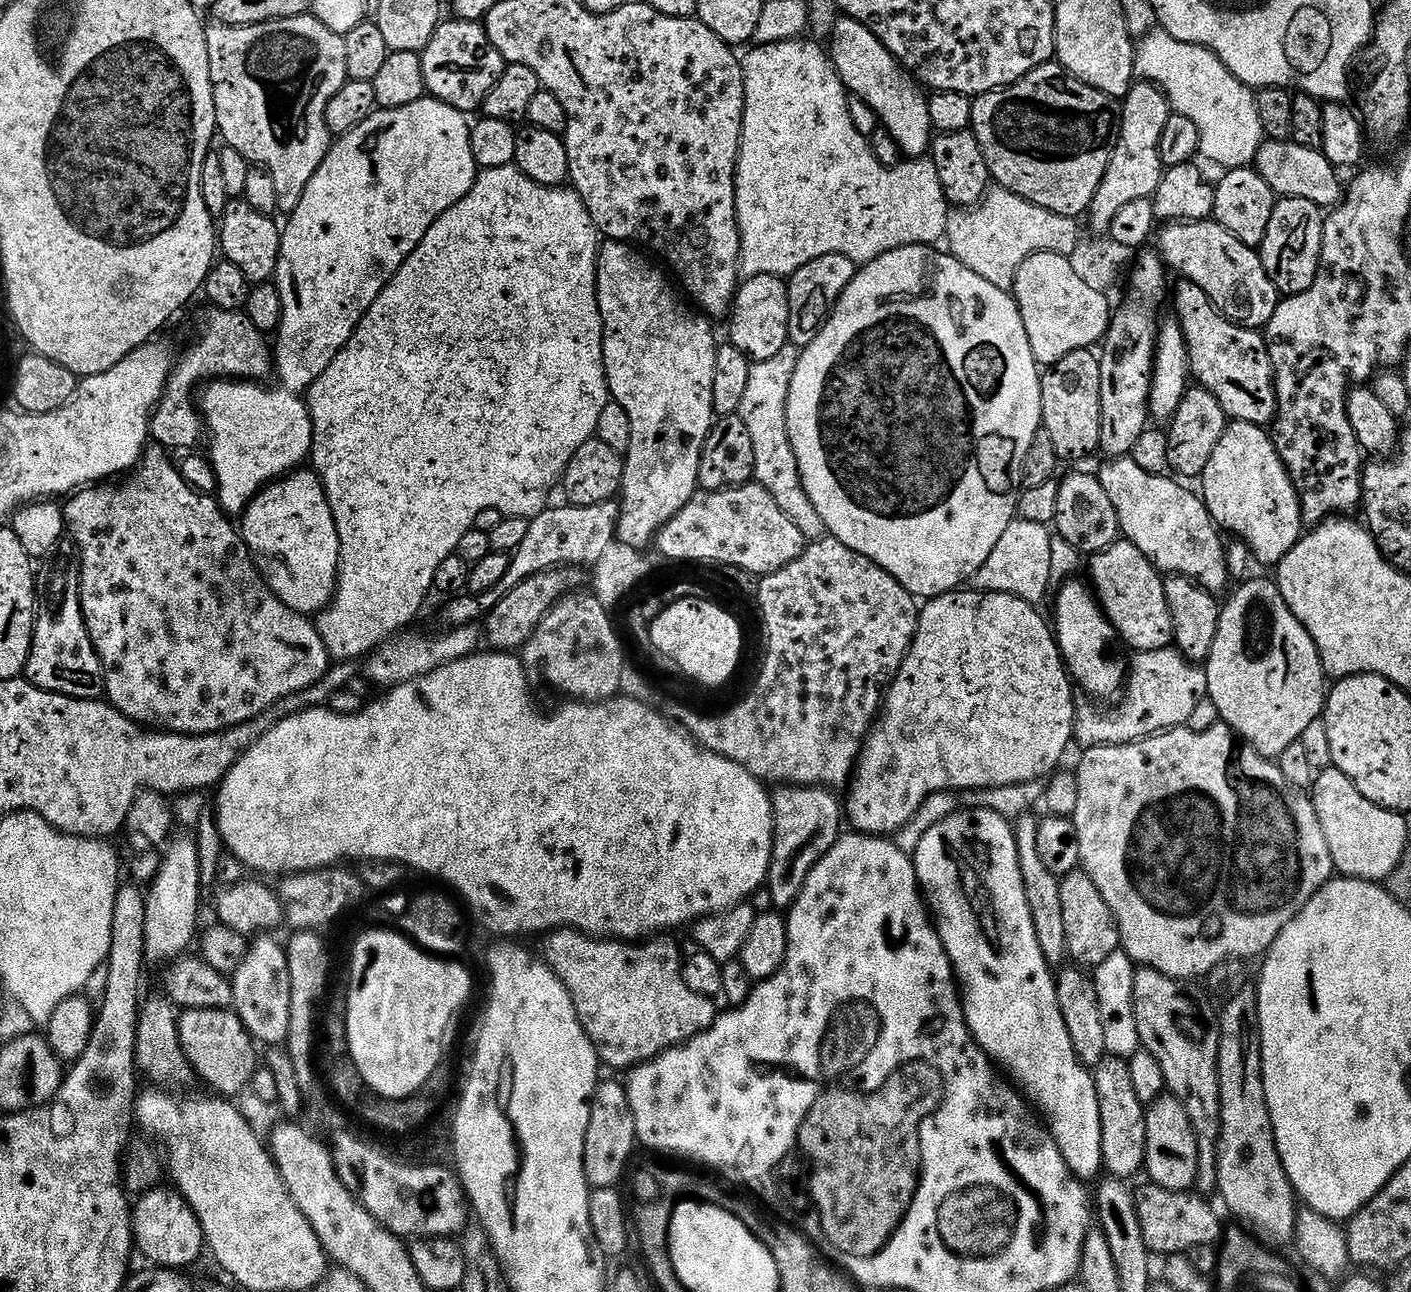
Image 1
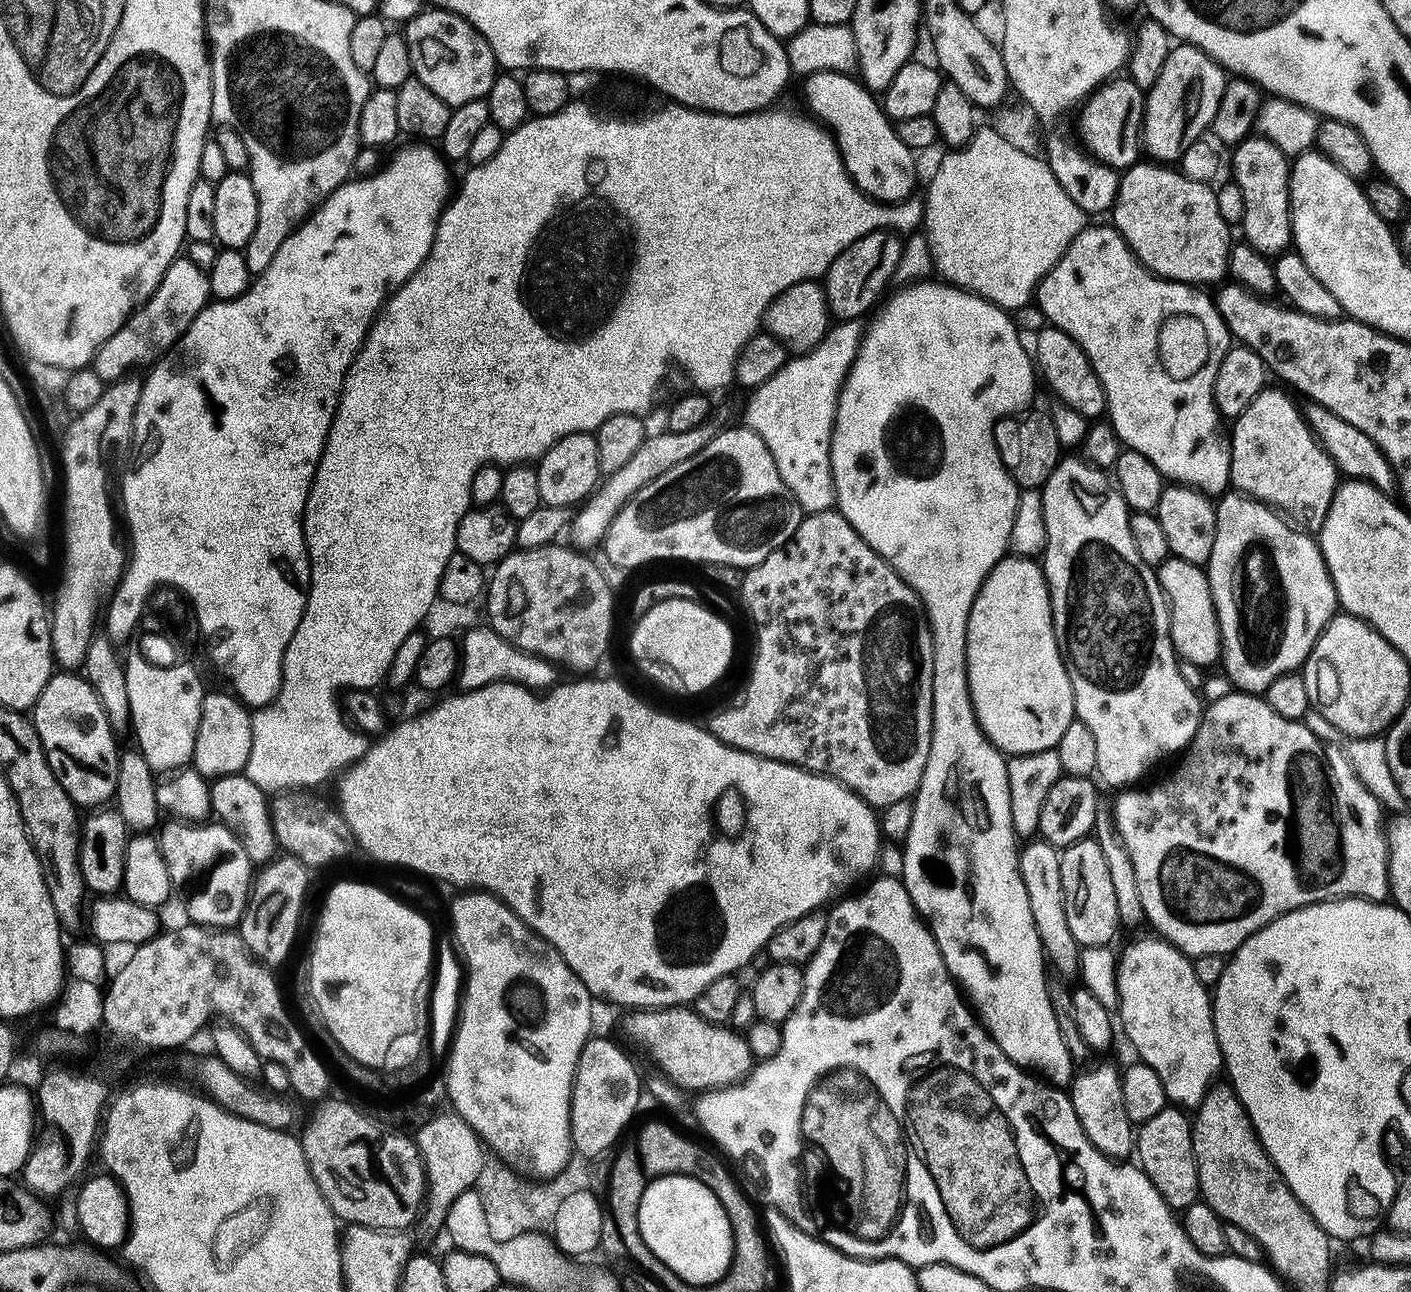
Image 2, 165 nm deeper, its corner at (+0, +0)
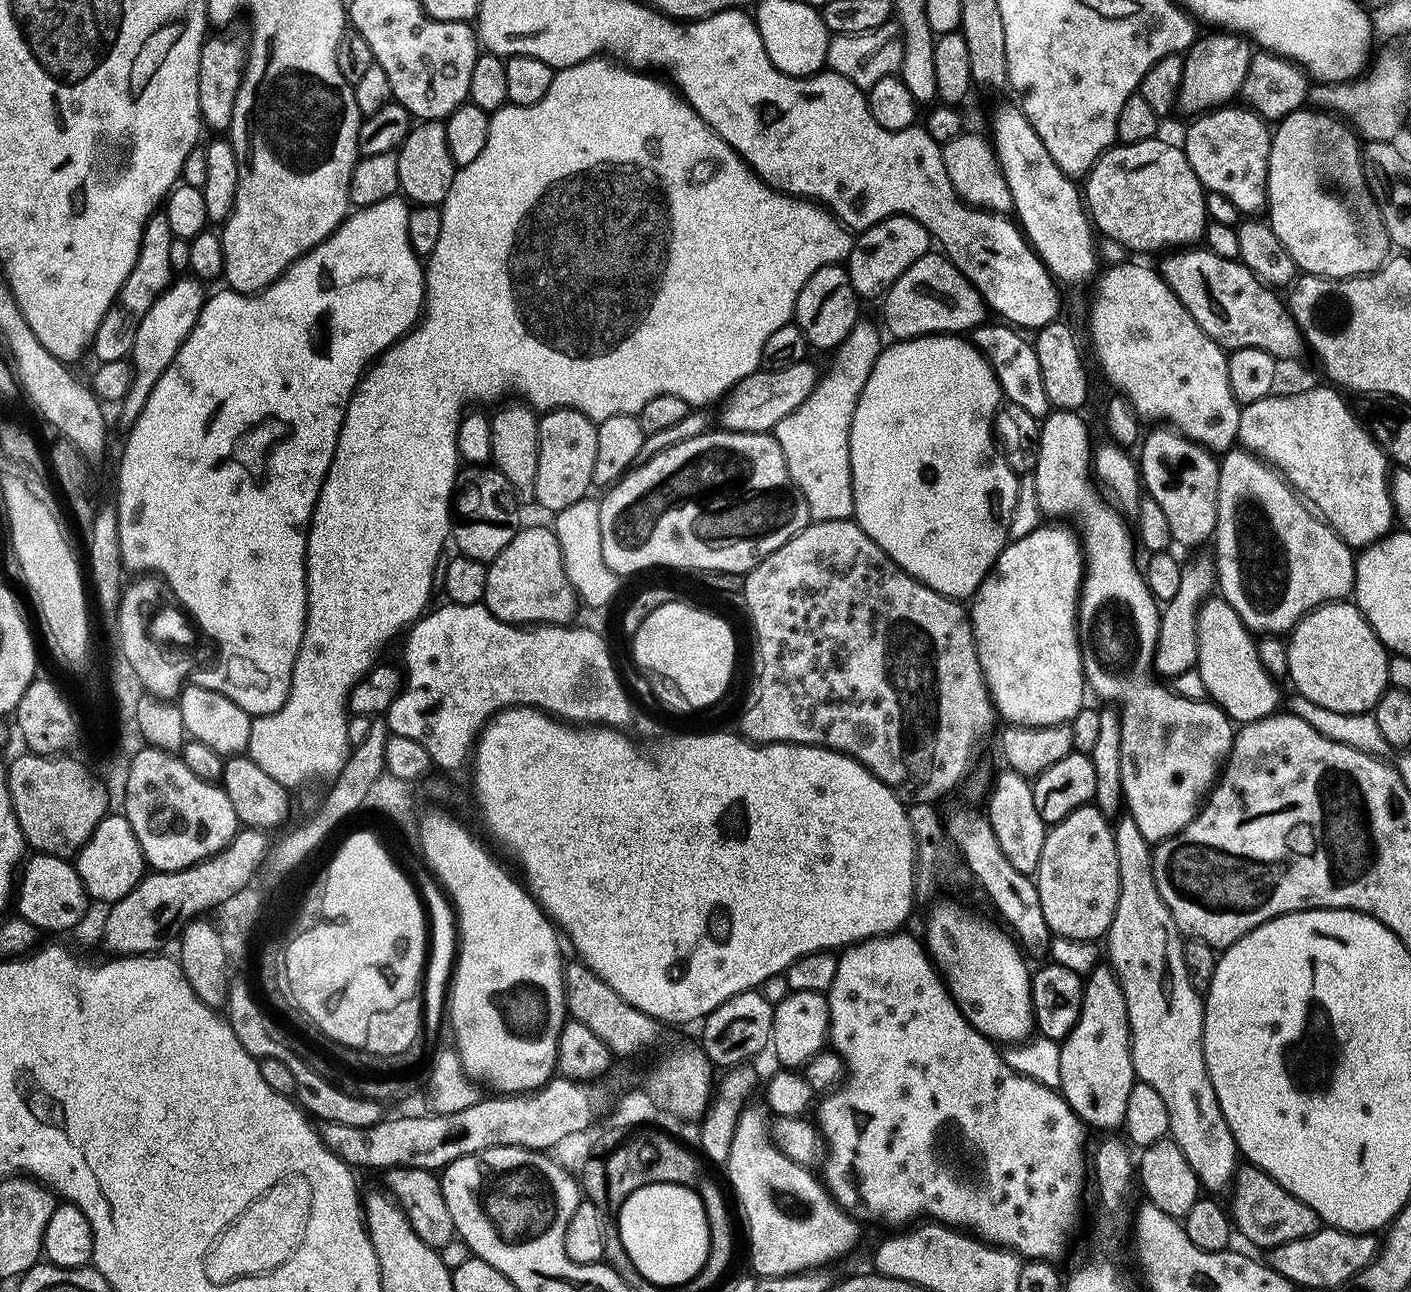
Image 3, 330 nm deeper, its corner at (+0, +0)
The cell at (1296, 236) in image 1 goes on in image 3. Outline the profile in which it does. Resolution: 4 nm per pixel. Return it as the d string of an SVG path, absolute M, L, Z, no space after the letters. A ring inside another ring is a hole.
M1225 106L1195 117L1182 147L1204 189L1230 198L1242 214L1260 214L1268 206L1268 171L1274 132L1251 108L1236 107Z

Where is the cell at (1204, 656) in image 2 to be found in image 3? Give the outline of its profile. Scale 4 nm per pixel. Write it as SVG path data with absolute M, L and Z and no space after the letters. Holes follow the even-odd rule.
M1222 598L1208 599L1200 608L1196 633L1200 651L1198 671L1211 703L1223 708L1229 720L1243 726L1281 711L1280 688L1268 677L1260 661L1260 652L1256 649L1257 637L1248 631L1248 626L1242 622L1230 602Z

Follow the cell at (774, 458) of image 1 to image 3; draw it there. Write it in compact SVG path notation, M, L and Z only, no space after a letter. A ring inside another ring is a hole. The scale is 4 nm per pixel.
M867 322L856 325L848 341L835 353L832 369L816 385L814 394L810 394L810 398L802 402L786 422L776 427L774 433L782 446L790 478L806 498L815 522L842 522L853 519L856 514L852 481L852 419L866 390L866 382L870 382L870 374L886 347L885 337L877 328Z

